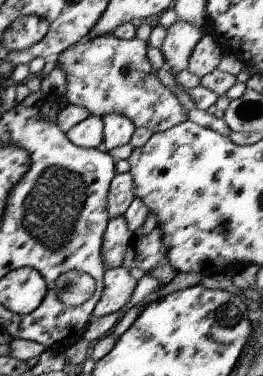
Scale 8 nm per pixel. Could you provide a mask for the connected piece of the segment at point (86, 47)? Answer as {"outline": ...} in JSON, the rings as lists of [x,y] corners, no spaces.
{"outline":[[[106,33],[66,49],[57,66],[66,74],[69,104],[85,107],[90,115],[102,118],[112,113],[126,116],[135,127],[150,129],[153,134],[186,122],[188,112],[156,76],[158,70],[148,61],[147,48],[147,42],[136,37],[119,39]]]}

